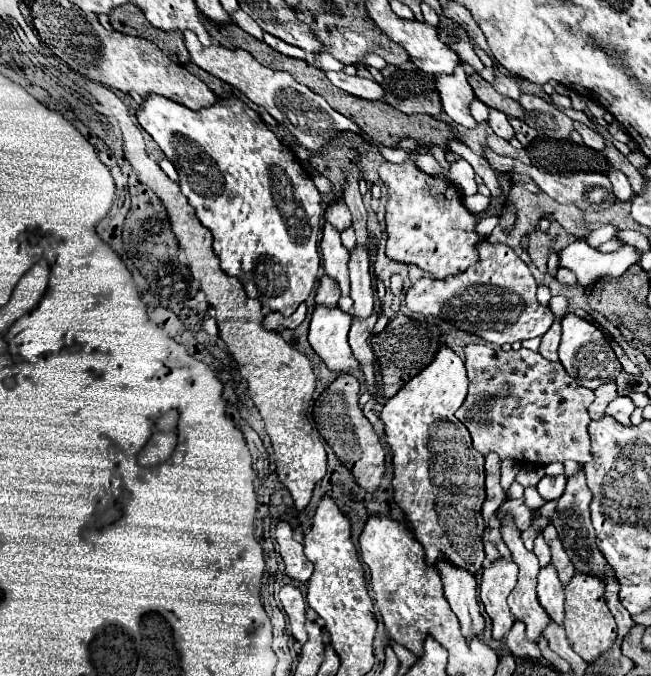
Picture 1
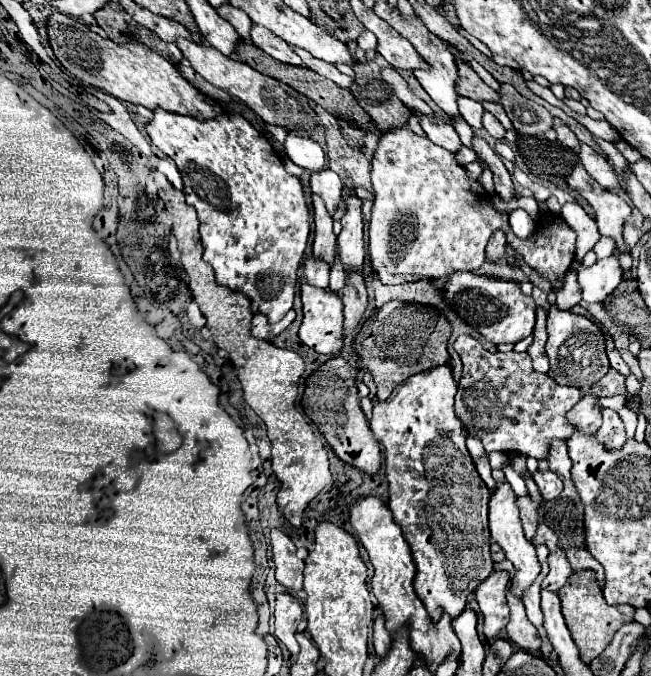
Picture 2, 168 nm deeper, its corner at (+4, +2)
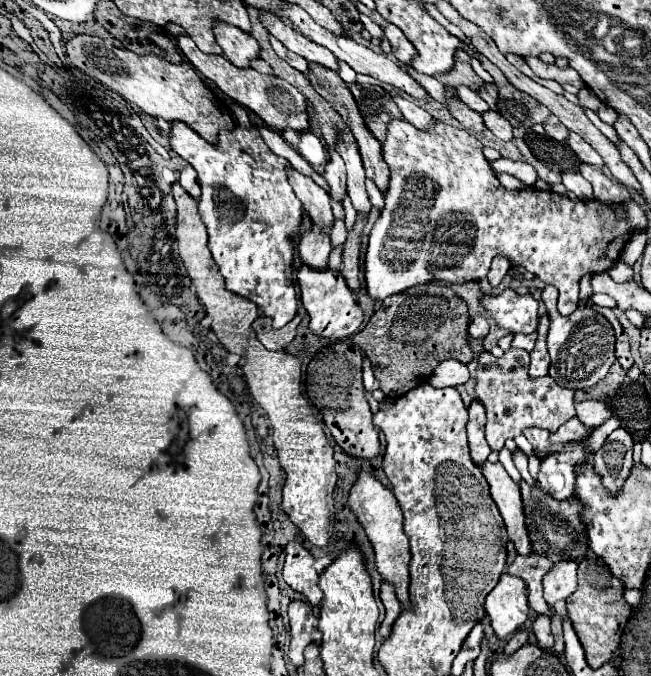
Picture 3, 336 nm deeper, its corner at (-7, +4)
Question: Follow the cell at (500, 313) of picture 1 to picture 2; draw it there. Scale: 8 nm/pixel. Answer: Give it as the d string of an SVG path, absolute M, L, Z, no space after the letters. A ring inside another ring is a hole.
M455 271L441 287L441 297L449 307L487 341L495 345L517 343L533 333L535 327L535 301L523 295L517 281L503 281L491 275L477 275L473 271Z

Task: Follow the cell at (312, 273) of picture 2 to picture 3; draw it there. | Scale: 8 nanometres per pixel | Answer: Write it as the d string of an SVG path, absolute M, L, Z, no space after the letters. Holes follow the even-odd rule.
M302 231L300 233L298 253L306 265L310 265L314 269L326 269L330 251L332 251L330 239L324 233L318 233L318 231Z

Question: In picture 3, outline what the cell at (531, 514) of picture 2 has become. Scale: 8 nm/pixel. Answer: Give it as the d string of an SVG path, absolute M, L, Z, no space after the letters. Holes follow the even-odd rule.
M520 481L520 493L532 551L536 555L548 557L552 563L580 561L588 551L588 529L582 519L584 505L580 505L578 501L558 501L552 495L544 493L540 487L528 485L526 481Z

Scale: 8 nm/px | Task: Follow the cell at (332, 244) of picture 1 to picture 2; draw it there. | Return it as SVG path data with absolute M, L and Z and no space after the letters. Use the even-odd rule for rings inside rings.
M313 195L313 211L315 211L315 239L313 239L313 255L317 259L325 259L329 265L335 261L335 245L337 237L333 233L333 219L329 217L325 203Z

